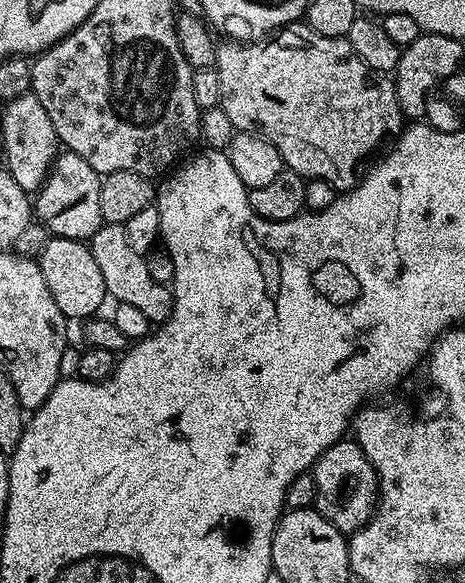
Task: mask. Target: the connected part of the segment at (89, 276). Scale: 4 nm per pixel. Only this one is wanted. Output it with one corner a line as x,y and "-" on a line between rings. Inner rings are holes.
50,238
41,255
37,257
40,270
44,274
44,282
48,282
48,294
52,294
52,302
60,306
67,321
85,322
97,317
102,303
108,300
104,277
100,275
100,266
96,266
96,258
92,258
89,243
72,238

